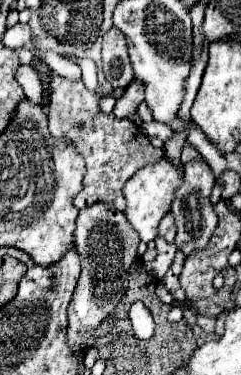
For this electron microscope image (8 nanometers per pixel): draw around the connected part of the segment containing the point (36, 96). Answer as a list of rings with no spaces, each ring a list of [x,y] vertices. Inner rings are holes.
[[[20,65],[16,69],[16,81],[22,85],[24,95],[30,101],[34,103],[42,101],[42,81],[40,81],[40,75],[30,65]]]

